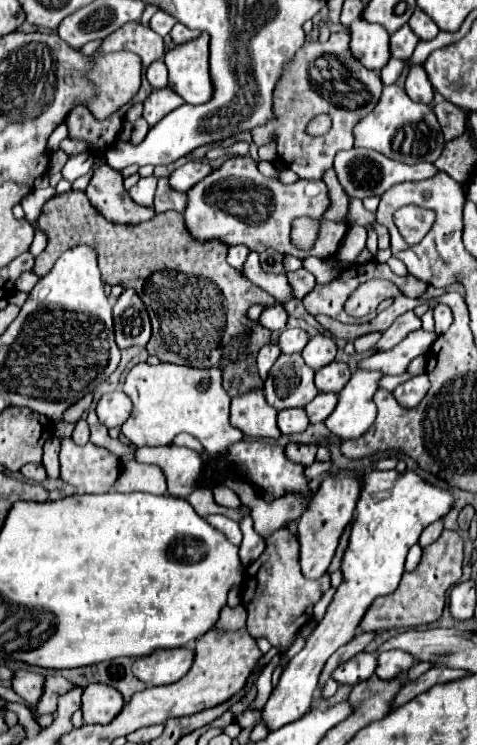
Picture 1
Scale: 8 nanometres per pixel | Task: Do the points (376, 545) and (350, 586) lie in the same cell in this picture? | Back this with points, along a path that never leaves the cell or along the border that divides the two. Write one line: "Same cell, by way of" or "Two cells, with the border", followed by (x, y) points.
Same cell, by way of (360, 589)

